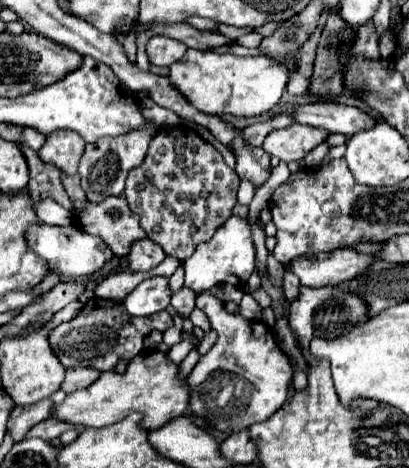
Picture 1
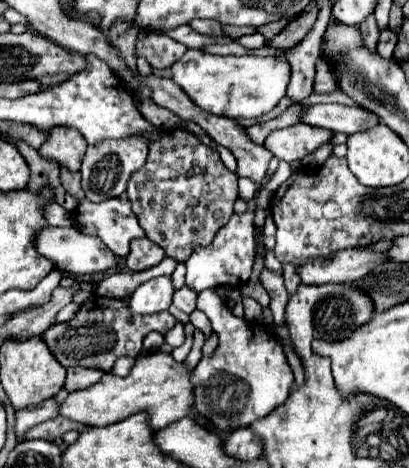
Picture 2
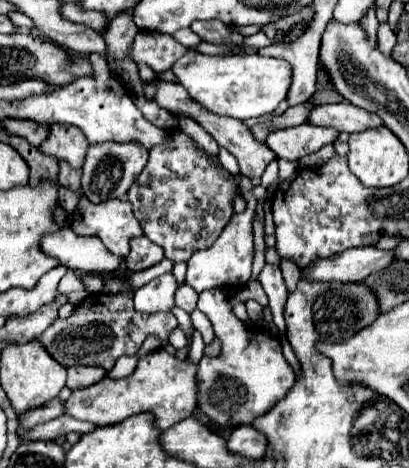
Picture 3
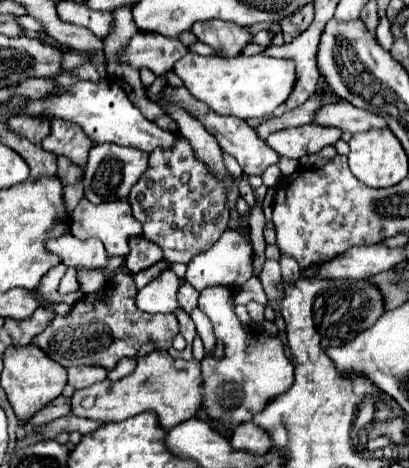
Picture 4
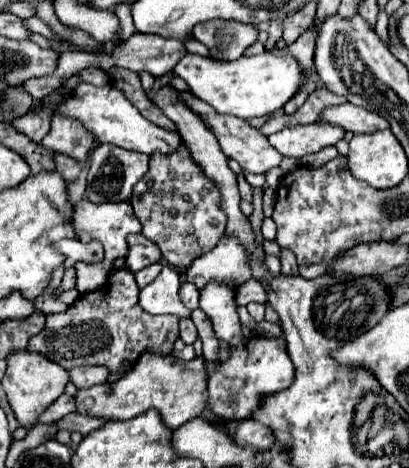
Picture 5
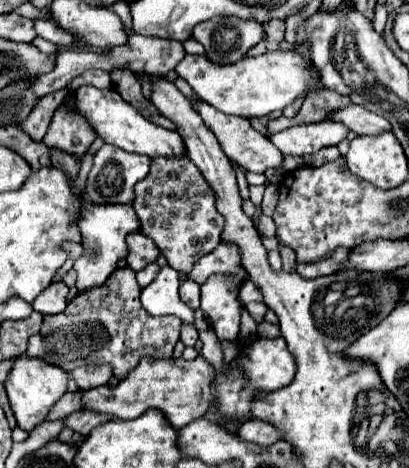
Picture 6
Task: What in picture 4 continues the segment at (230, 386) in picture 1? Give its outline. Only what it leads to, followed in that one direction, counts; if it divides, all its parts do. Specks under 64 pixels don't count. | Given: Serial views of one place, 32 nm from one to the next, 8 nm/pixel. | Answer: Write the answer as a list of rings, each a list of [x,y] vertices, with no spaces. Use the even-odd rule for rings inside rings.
[[[212,286],[200,292],[198,308],[212,320],[214,334],[226,346],[226,356],[222,360],[204,358],[204,410],[210,418],[218,422],[248,422],[256,412],[260,412],[268,400],[286,392],[294,382],[294,364],[284,354],[284,342],[278,336],[246,334],[232,302],[230,286]]]

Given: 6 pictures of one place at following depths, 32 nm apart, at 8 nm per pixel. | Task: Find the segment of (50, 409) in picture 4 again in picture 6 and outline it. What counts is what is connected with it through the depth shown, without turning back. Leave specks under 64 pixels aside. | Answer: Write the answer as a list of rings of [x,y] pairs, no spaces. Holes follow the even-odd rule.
[[[66,392],[58,402],[56,406],[52,408],[52,412],[48,414],[48,420],[60,420],[60,418],[66,418],[68,414],[72,412],[78,412],[84,408],[84,402],[82,402],[82,392]]]

